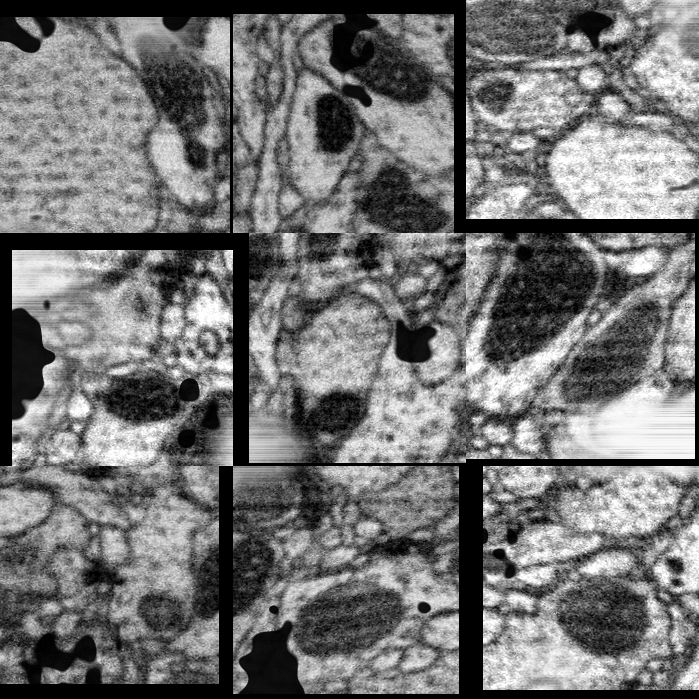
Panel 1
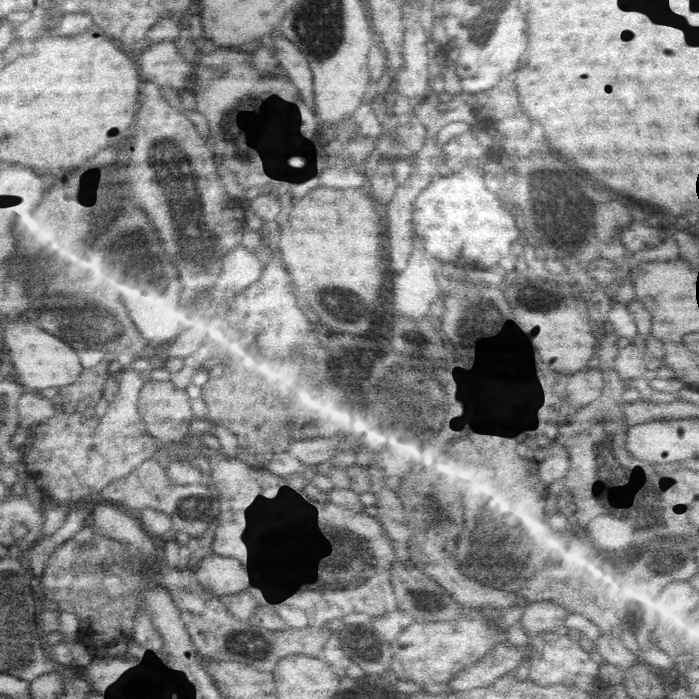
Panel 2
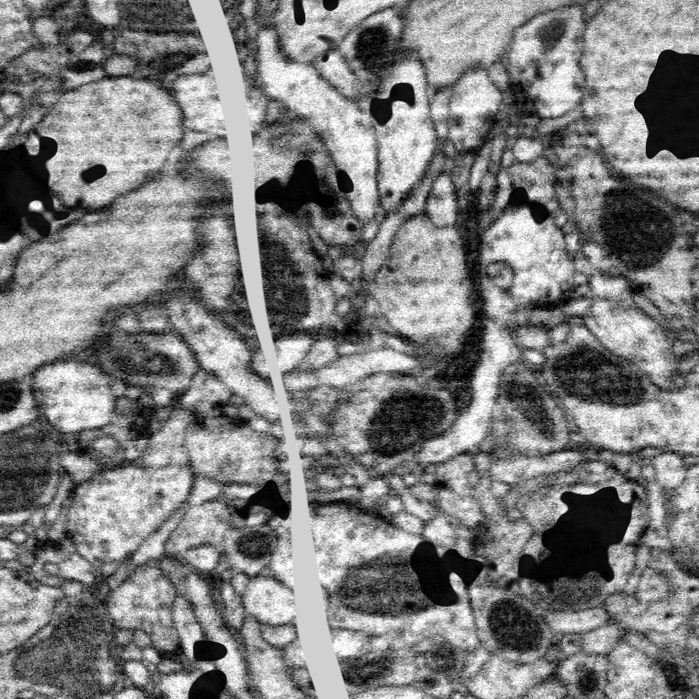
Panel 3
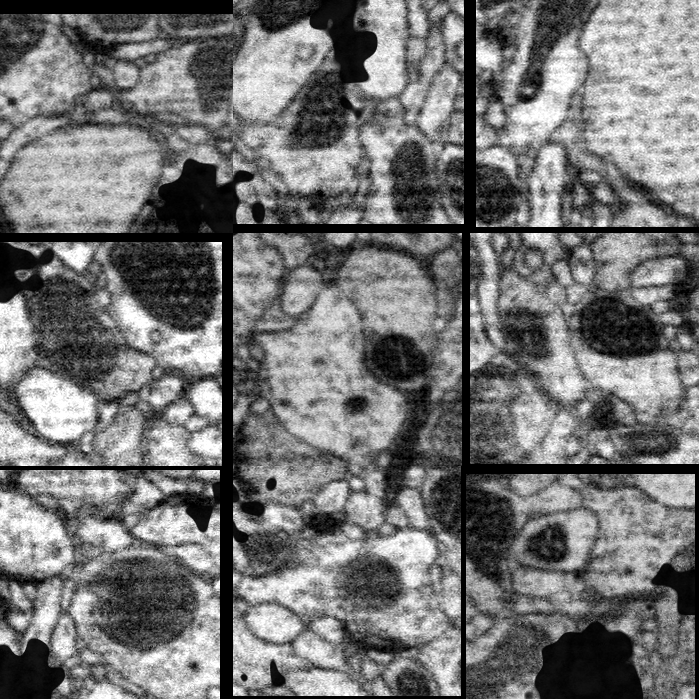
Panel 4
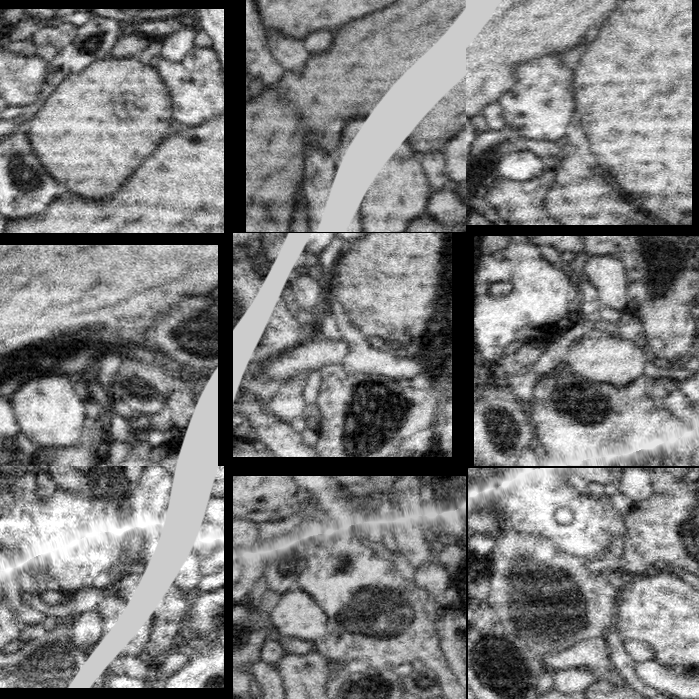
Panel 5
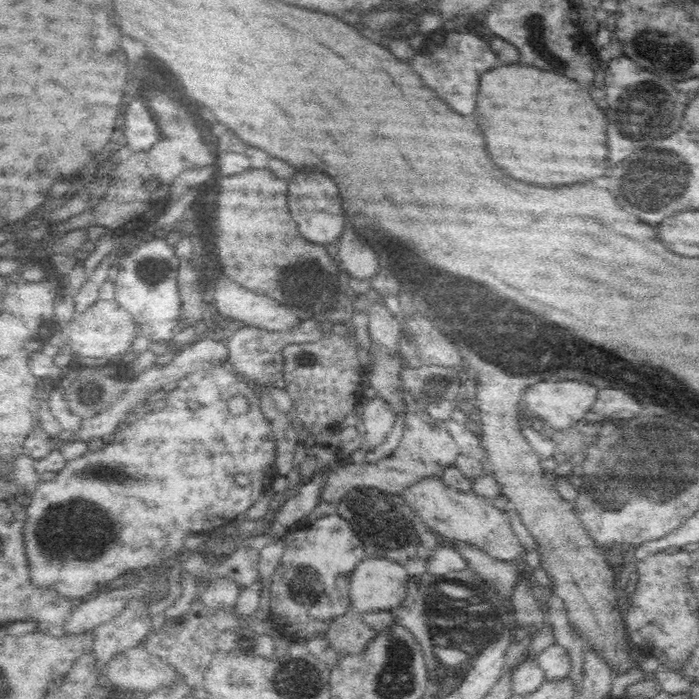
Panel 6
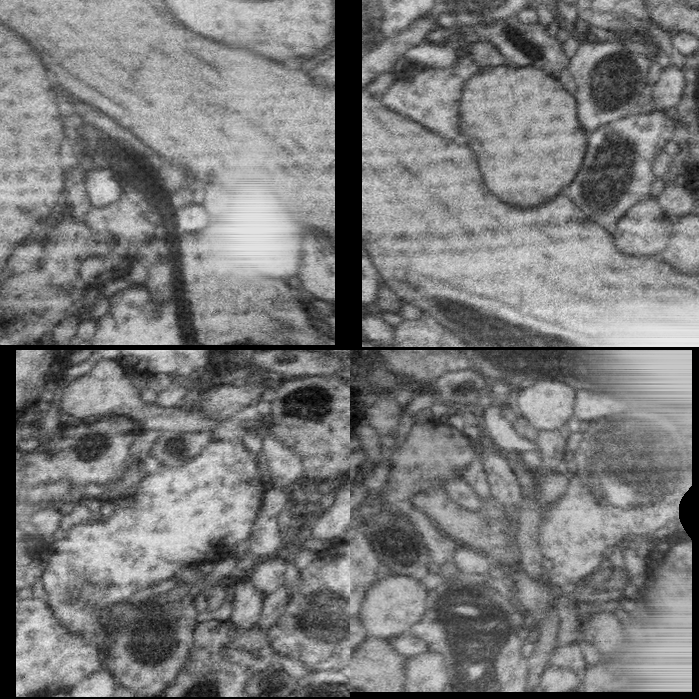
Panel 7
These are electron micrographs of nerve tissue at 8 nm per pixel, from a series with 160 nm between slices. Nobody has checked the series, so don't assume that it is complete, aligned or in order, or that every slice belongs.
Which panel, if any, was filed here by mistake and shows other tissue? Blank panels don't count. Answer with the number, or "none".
none

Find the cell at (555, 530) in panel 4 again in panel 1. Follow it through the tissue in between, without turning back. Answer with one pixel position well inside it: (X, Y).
(114, 547)

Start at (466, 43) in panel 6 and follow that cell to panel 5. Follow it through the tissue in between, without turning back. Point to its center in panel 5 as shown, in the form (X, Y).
(198, 86)

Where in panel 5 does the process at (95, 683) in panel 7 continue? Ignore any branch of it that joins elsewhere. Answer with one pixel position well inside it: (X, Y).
(665, 680)

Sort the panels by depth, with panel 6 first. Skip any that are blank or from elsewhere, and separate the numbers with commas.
6, 7, 5, 3, 2, 1, 4

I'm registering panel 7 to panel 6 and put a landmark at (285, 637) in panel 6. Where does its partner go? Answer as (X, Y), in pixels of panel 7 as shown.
(311, 668)

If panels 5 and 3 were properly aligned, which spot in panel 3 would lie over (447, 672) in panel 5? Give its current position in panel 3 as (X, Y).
(469, 640)

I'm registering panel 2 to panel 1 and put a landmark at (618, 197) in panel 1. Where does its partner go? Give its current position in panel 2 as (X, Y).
(63, 131)

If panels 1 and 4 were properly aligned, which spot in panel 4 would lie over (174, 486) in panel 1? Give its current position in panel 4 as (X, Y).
(546, 446)

